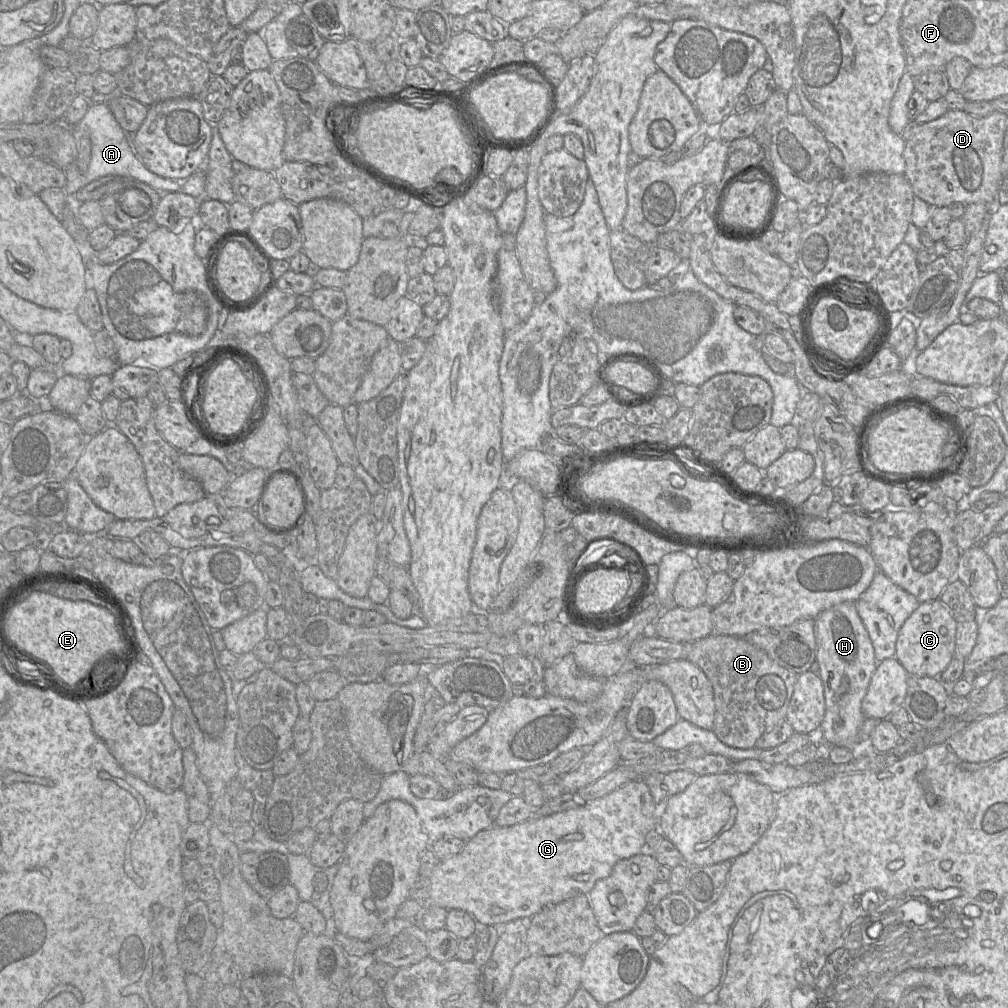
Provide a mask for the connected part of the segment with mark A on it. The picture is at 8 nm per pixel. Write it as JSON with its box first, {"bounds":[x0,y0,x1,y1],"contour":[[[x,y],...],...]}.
{"bounds":[62,103,206,199],"contour":[[[107,103],[90,105],[86,114],[81,119],[81,121],[77,125],[72,126],[70,128],[73,134],[75,135],[76,139],[77,139],[77,136],[79,135],[84,135],[84,136],[89,137],[91,141],[91,158],[90,158],[88,169],[84,173],[78,170],[75,162],[67,166],[65,169],[62,169],[66,177],[66,186],[64,187],[64,191],[68,196],[74,196],[74,194],[77,191],[85,187],[87,184],[93,182],[94,180],[97,180],[101,177],[108,176],[108,175],[116,175],[116,176],[131,178],[139,182],[142,182],[160,193],[182,192],[198,199],[205,198],[204,192],[205,192],[205,183],[206,183],[206,173],[204,170],[204,166],[203,168],[199,168],[197,171],[195,171],[186,180],[163,178],[152,173],[143,165],[143,163],[135,154],[135,151],[132,147],[131,139],[129,138],[128,133],[126,133],[121,128],[119,123],[116,121]]]}

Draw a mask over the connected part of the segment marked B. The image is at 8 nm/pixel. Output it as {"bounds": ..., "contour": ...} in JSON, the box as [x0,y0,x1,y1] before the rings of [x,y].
{"bounds":[685,634,799,748],"contour":[[[710,634],[686,645],[685,658],[696,664],[710,680],[714,691],[713,732],[728,746],[752,748],[757,740],[786,719],[799,674],[773,661],[765,651],[743,637]]]}

